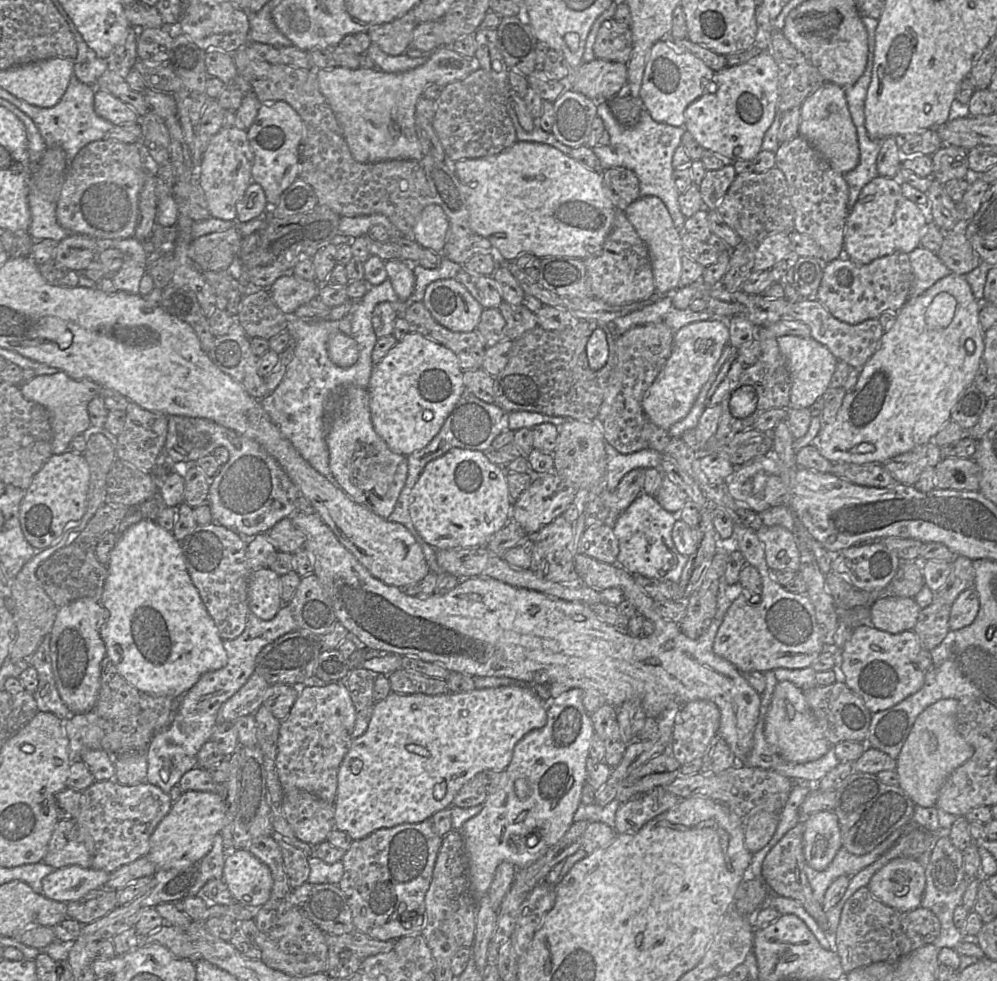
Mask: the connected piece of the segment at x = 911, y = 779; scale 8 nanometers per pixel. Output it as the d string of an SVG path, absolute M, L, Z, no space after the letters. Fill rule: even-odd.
M945 698L926 707L917 716L896 759L898 786L916 805L935 806L939 791L946 779L973 755L973 747L966 742L957 729L958 703L959 700Z

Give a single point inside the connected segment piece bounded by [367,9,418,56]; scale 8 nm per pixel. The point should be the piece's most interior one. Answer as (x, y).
(394, 38)

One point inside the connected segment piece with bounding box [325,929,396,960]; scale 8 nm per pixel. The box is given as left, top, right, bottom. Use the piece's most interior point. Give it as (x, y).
(363, 946)

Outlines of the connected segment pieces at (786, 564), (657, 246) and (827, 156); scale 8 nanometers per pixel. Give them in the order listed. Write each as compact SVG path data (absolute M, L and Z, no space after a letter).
M766 526L756 531L764 546L767 566L773 571L799 571L800 553L791 531L782 526Z
M641 196L625 209L626 216L645 242L650 253L656 293L672 294L680 286L682 257L684 254L682 232L674 225L665 203L657 196Z
M825 82L809 95L800 107L798 135L805 138L836 172L845 174L859 163L859 144L844 89L832 82Z

